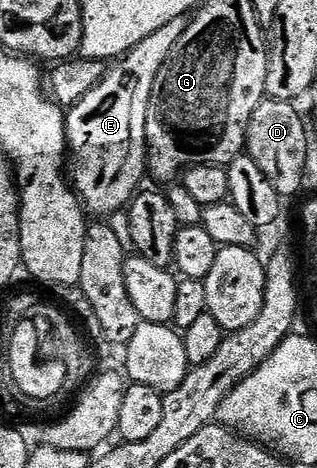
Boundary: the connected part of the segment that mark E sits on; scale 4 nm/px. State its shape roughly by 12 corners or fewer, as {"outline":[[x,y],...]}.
{"outline":[[189,20],[143,38],[68,109],[67,172],[94,217],[149,163],[155,78]]}

